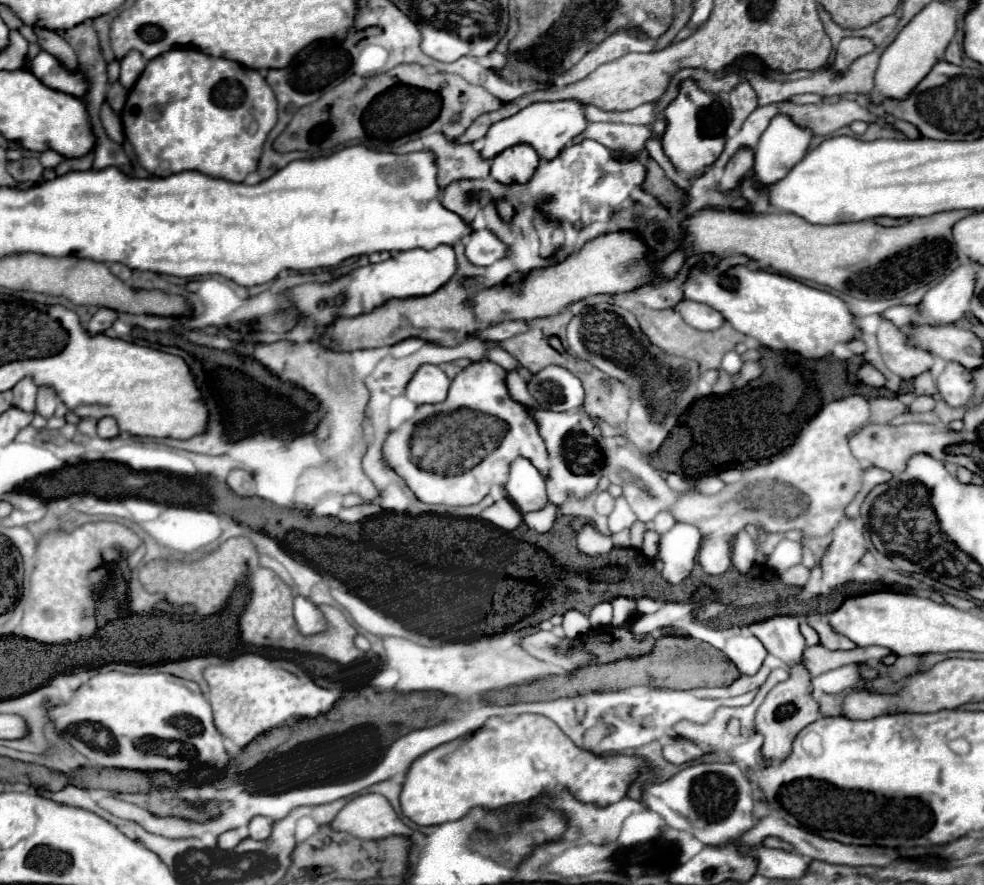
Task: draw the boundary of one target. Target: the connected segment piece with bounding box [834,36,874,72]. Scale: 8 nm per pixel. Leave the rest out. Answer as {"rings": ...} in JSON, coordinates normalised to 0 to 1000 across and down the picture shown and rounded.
{"rings":[[[858,43],[854,50],[852,50],[852,56],[850,56],[850,68],[848,68],[848,79],[852,81],[858,81],[870,66],[882,61],[888,56],[888,47],[882,45],[882,43]]]}

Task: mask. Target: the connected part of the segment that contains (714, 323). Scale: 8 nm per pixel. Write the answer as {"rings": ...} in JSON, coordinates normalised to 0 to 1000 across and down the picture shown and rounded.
{"rings":[[[695,339],[687,346],[687,350],[695,359],[695,364],[699,364],[701,368],[705,368],[709,373],[728,373],[738,364],[730,350],[726,350],[717,344],[711,344],[711,341],[697,341]]]}

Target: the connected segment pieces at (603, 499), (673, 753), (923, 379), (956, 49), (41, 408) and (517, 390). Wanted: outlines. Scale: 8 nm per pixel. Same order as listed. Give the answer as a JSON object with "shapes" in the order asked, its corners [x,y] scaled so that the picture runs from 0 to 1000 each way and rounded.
{"shapes":[[[[610,556],[608,563],[606,563],[606,576],[608,576],[610,581],[620,581],[622,574],[624,574],[624,569],[622,569],[620,558],[618,558],[618,556]]],[[[691,834],[687,841],[675,843],[675,856],[683,863],[699,863],[699,861],[713,856],[715,852],[717,850],[713,850],[711,843],[707,843],[701,836],[695,836],[695,834]]],[[[939,420],[937,425],[929,427],[929,443],[931,445],[949,445],[951,443],[951,436],[949,436],[949,427],[945,420]]],[[[972,45],[961,54],[961,66],[959,68],[965,70],[965,72],[978,72],[978,54]]],[[[39,438],[39,452],[37,452],[37,468],[41,468],[43,472],[53,472],[55,463],[57,463],[59,450],[51,438]]],[[[520,418],[518,423],[516,423],[516,429],[514,429],[514,434],[516,434],[516,443],[518,443],[518,447],[524,452],[524,454],[528,454],[528,456],[533,456],[533,445],[535,445],[535,432],[528,427],[528,423],[524,420],[524,418]]]]}

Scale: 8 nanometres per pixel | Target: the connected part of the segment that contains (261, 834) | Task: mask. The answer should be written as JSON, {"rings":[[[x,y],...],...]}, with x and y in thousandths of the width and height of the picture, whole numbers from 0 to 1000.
{"rings":[[[260,922],[256,924],[256,929],[252,931],[252,938],[254,938],[254,947],[258,949],[270,949],[276,940],[276,927],[274,924],[268,924],[268,922]]]}

